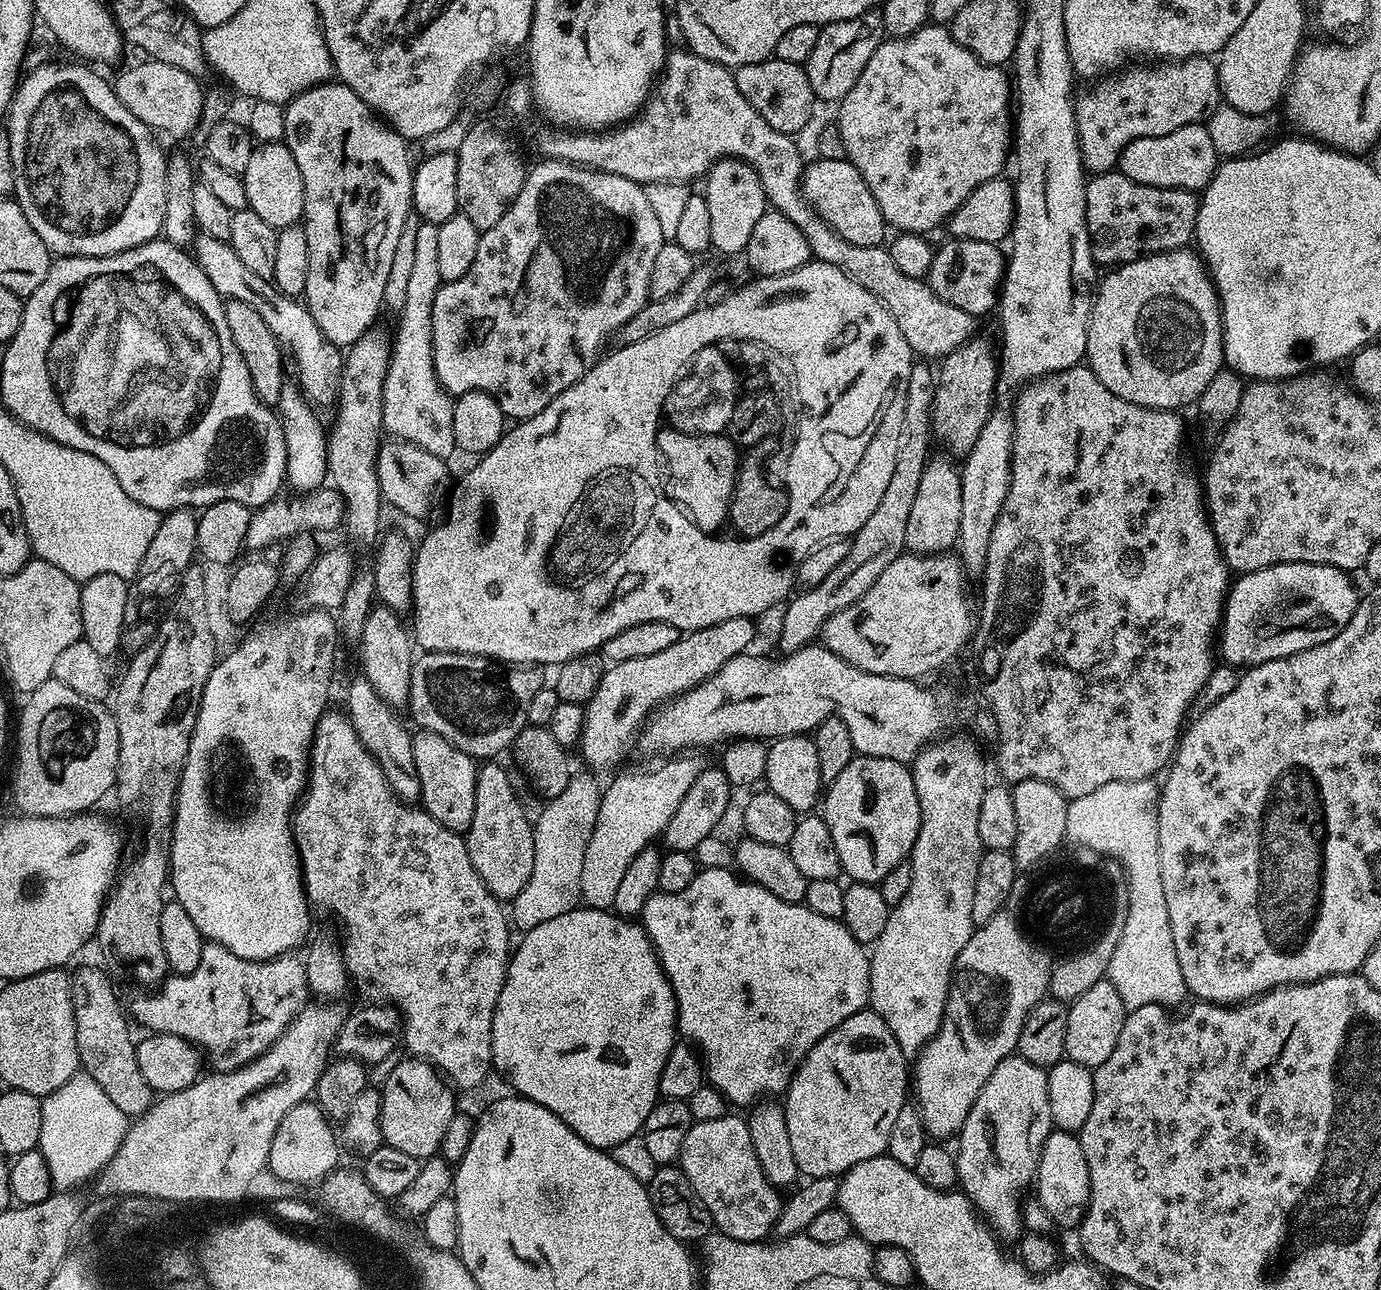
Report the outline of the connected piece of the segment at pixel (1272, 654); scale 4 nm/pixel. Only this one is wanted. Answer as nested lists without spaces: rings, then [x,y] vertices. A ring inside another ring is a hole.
[[[1290,562],[1266,566],[1262,570],[1245,572],[1235,577],[1228,589],[1228,598],[1224,602],[1224,614],[1220,618],[1218,629],[1218,652],[1229,665],[1251,666],[1270,662],[1278,658],[1286,658],[1290,654],[1298,654],[1302,650],[1310,650],[1314,646],[1322,646],[1322,642],[1330,642],[1334,634],[1341,632],[1356,612],[1358,591],[1343,568],[1335,568],[1329,564],[1307,564],[1306,562]]]

